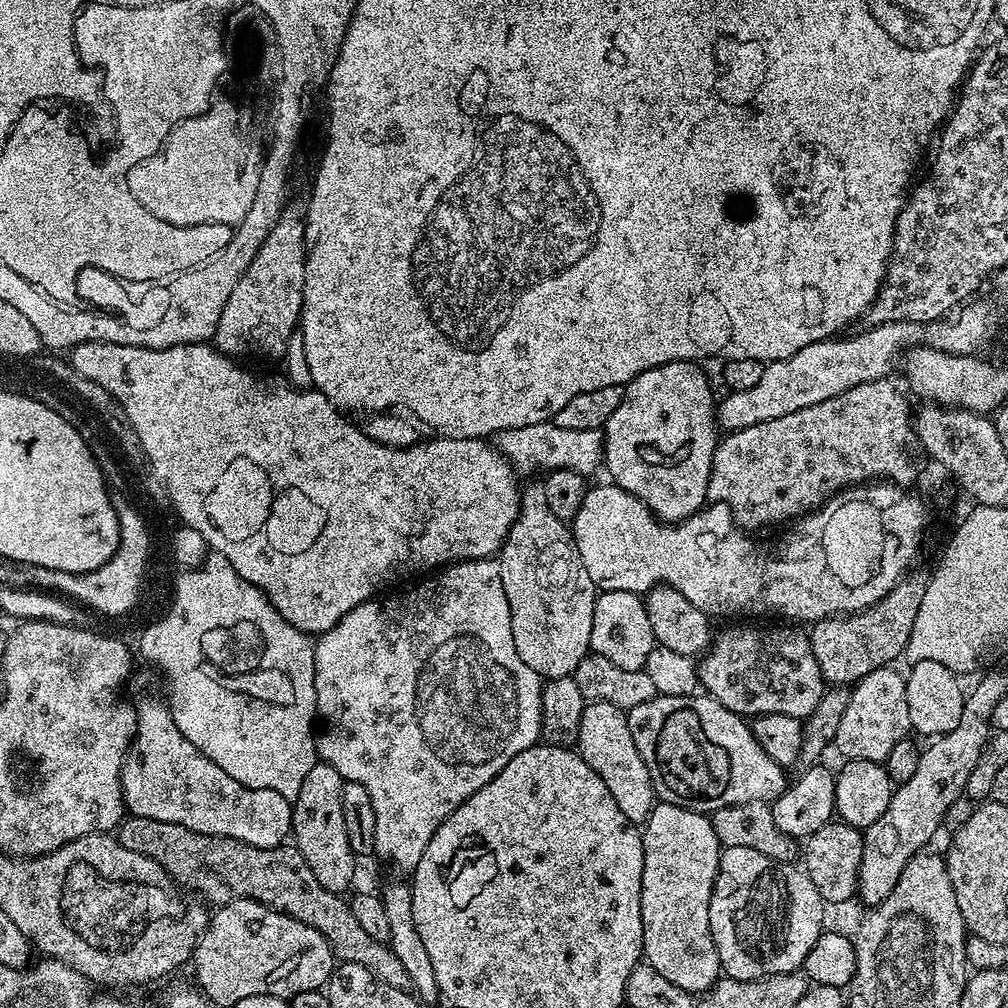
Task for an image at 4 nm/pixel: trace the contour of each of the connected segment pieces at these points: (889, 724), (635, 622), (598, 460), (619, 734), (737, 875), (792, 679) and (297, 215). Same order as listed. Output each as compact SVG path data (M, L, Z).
M895 667L879 668L857 680L851 689L852 697L846 706L846 714L842 714L842 723L838 726L835 751L840 751L848 760L869 760L875 764L881 763L898 746L900 740L909 735L912 723L910 722L910 706L906 706L905 677L895 672Z
M610 590L597 595L589 642L595 655L610 658L610 662L614 662L614 666L622 666L622 670L638 670L644 667L646 658L650 658L655 644L654 630L650 630L646 606L637 593Z
M555 422L502 430L496 433L494 446L508 459L508 464L517 474L547 474L559 468L589 474L588 472L594 471L596 467L599 469L604 459L604 438L601 429L562 430L562 426Z
M594 700L585 703L575 747L586 766L590 766L590 770L594 770L594 774L606 782L606 790L610 790L614 802L618 802L622 814L626 814L632 824L643 825L656 807L658 797L652 785L650 770L646 770L646 762L642 762L642 754L638 754L638 746L634 746L634 734L630 734L627 711L610 702Z
M730 846L723 849L716 871L716 881L710 894L710 934L714 938L714 946L718 950L723 975L739 980L753 980L770 974L786 974L797 971L803 965L806 954L810 954L810 946L814 946L814 942L818 942L820 933L825 931L824 911L826 911L824 899L818 894L818 890L814 890L814 882L810 882L808 875L795 863L771 860L766 858L766 854L758 854L758 850L746 850L746 846Z
M780 622L777 628L728 628L725 632L717 631L714 639L708 646L707 652L703 653L698 660L698 684L707 695L713 696L718 702L722 702L722 706L726 706L726 710L736 712L745 718L755 718L757 716L765 716L766 714L790 714L794 718L803 721L814 710L814 706L818 706L818 702L824 697L826 691L826 681L822 670L818 666L818 662L814 658L814 650L810 646L810 638L808 632L803 627L793 626L788 622Z
M293 206L285 207L278 222L266 234L254 262L246 266L242 278L234 285L226 306L218 318L214 346L225 356L265 356L279 361L283 357L292 333L297 331L300 321L300 307L304 297L304 226L306 216Z

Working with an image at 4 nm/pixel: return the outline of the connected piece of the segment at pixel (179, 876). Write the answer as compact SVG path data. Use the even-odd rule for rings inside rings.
M134 815L120 821L118 839L126 850L134 850L158 862L181 889L189 888L209 905L229 904L231 900L262 902L285 912L290 918L298 918L298 922L306 922L306 926L314 926L314 930L326 938L337 961L366 966L366 970L386 982L386 986L394 986L403 992L411 989L410 974L406 974L394 950L387 944L374 942L374 938L358 926L358 918L354 918L349 901L343 895L326 890L294 846L259 848L229 836L202 834L174 822Z

